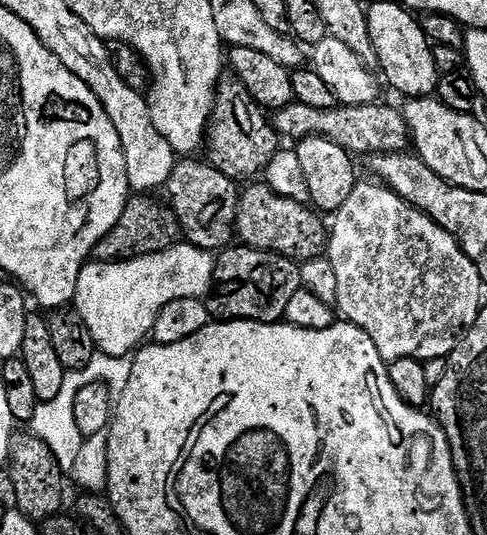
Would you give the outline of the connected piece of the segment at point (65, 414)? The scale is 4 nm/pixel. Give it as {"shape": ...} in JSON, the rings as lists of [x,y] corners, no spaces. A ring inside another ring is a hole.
{"shape":[[[96,351],[86,368],[67,371],[62,383],[62,389],[54,400],[37,403],[30,423],[31,433],[43,440],[51,448],[55,459],[58,460],[60,470],[64,473],[70,474],[72,472],[85,441],[85,437],[78,428],[74,417],[74,404],[77,402],[78,392],[82,388],[86,388],[87,384],[96,382],[107,383],[114,394],[125,391],[126,385],[130,380],[130,375],[133,372],[132,359],[131,355],[126,357],[111,357],[109,354]]]}

